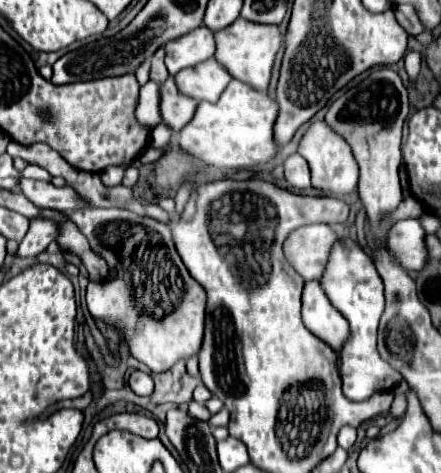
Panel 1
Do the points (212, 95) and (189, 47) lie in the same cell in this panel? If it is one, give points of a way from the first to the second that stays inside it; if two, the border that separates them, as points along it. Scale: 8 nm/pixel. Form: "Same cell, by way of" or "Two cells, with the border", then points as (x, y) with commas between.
Two cells, with the border (175, 76), (183, 69), (194, 67), (214, 57)

